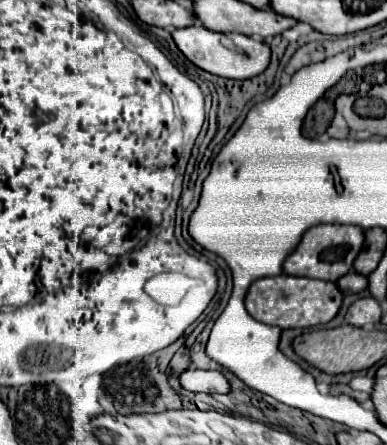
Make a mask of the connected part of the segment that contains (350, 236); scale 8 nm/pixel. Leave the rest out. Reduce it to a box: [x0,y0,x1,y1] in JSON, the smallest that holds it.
[284,224,364,282]

